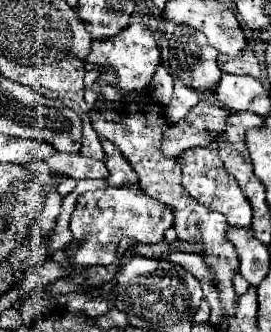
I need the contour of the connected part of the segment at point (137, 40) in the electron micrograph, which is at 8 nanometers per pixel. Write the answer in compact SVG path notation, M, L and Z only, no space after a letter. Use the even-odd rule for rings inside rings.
M132 23L128 29L118 33L110 39L100 39L92 43L92 53L88 55L87 62L101 66L104 70L111 69L120 81L122 91L140 91L148 89L150 81L160 65L160 51L156 45L154 35L140 23Z

